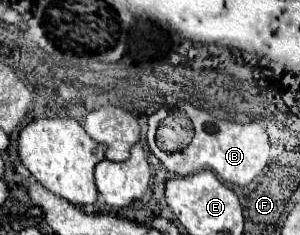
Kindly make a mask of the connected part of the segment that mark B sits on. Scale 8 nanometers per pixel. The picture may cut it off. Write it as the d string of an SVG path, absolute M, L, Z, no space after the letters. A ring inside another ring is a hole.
M184 103L184 115L188 115L188 119L192 119L194 139L192 139L192 143L188 143L188 147L184 147L184 151L176 151L176 155L164 155L164 151L160 151L160 147L156 147L156 127L160 127L160 119L164 119L164 109L160 109L160 111L156 111L148 117L146 141L150 145L150 151L160 159L160 163L172 175L182 175L184 177L184 175L194 175L202 169L210 169L222 181L244 187L244 185L252 183L262 173L262 169L268 165L270 143L268 143L266 131L258 123L242 125L242 123L218 121L210 113L194 109L188 103Z

